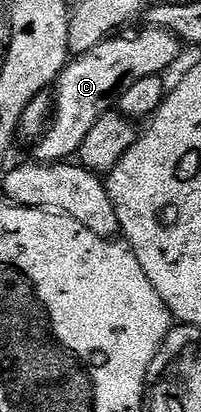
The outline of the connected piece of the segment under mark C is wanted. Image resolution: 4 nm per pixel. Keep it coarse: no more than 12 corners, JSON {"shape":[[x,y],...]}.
{"shape":[[150,25],[74,56],[53,84],[38,162],[81,141],[141,77],[162,76],[181,40]]}

